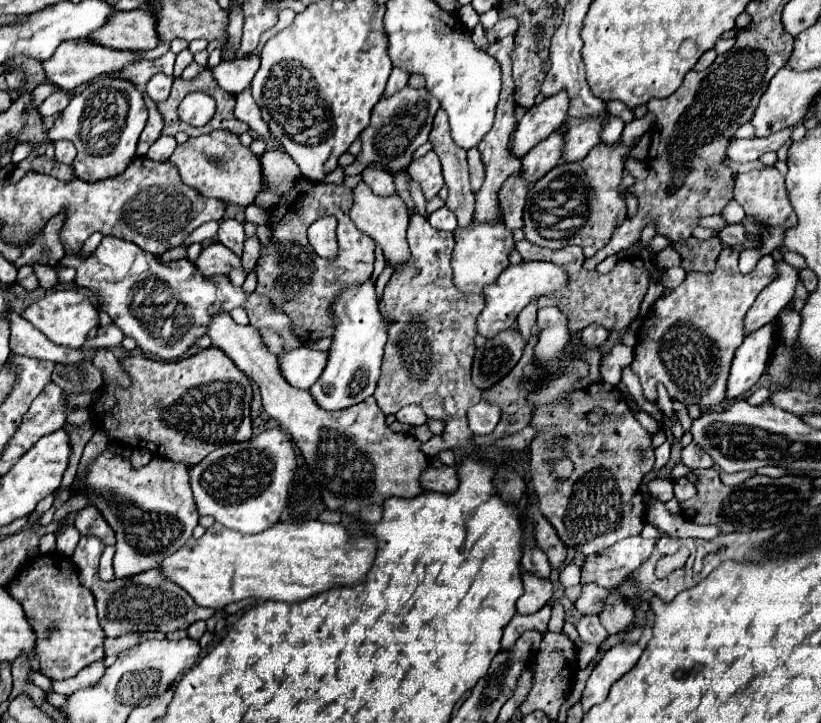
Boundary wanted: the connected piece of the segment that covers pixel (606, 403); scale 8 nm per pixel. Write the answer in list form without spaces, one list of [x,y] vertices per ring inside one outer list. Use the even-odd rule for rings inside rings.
[[[594,383],[588,389],[536,407],[530,425],[536,429],[530,445],[532,485],[538,491],[542,515],[554,525],[562,543],[576,553],[592,555],[612,547],[620,539],[640,535],[646,523],[646,503],[638,485],[654,465],[654,449],[652,435],[630,413],[624,395],[616,387],[610,389],[608,383]],[[596,409],[602,409],[604,417],[594,425],[588,421],[588,413]],[[558,449],[568,451],[576,467],[562,489],[552,493],[548,491],[550,467],[546,459],[554,459]],[[618,493],[622,501],[618,501]]]

